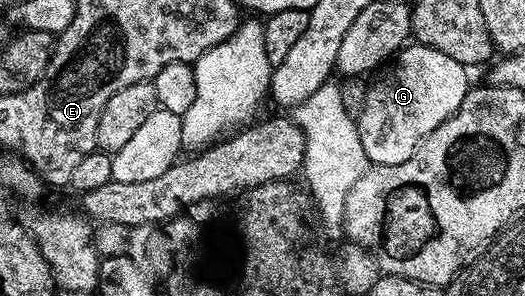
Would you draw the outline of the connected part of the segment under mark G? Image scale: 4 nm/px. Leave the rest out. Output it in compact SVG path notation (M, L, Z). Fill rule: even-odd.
M416 41L402 47L392 62L376 76L378 79L368 84L369 92L363 113L356 120L359 140L362 141L370 164L379 167L399 165L410 159L417 152L417 146L435 129L439 129L443 121L450 119L459 109L459 105L463 105L466 93L471 90L468 74L470 72L464 63L455 61L455 57L447 57L447 53L439 53L439 49L431 49Z

